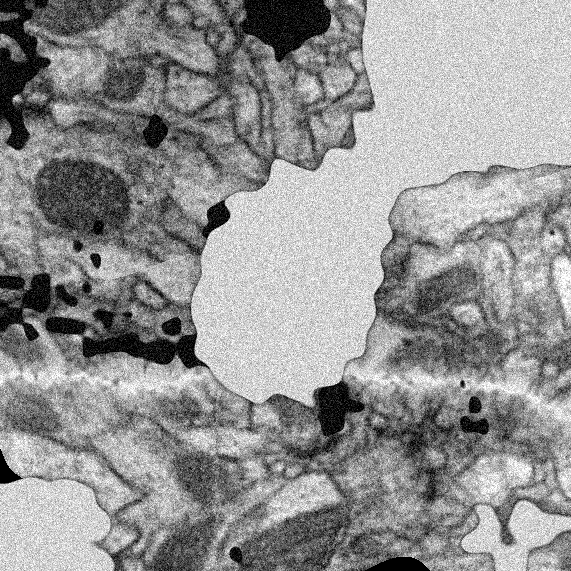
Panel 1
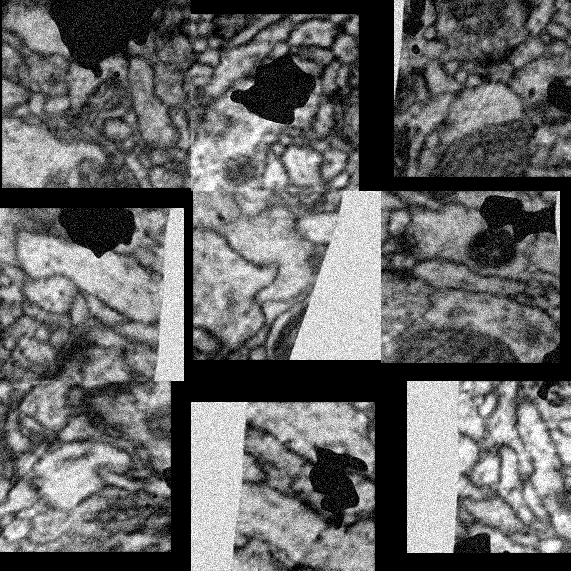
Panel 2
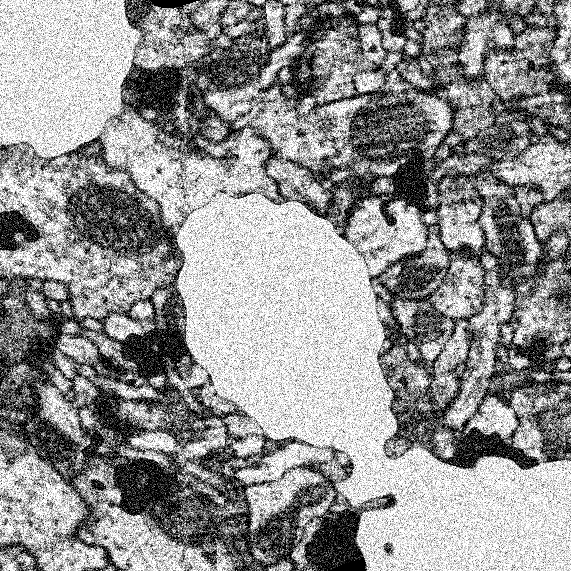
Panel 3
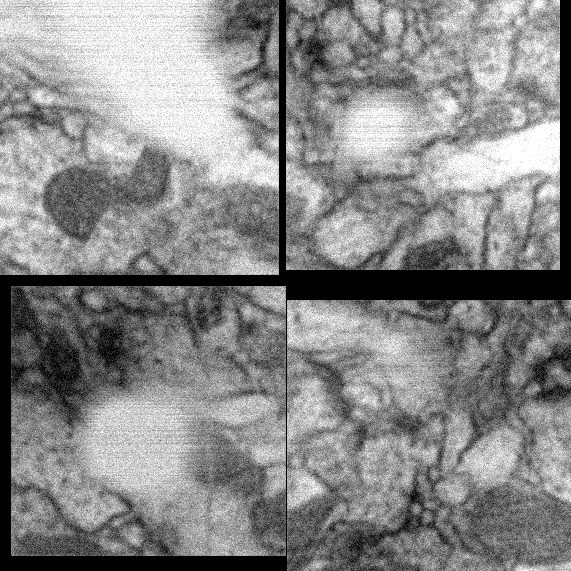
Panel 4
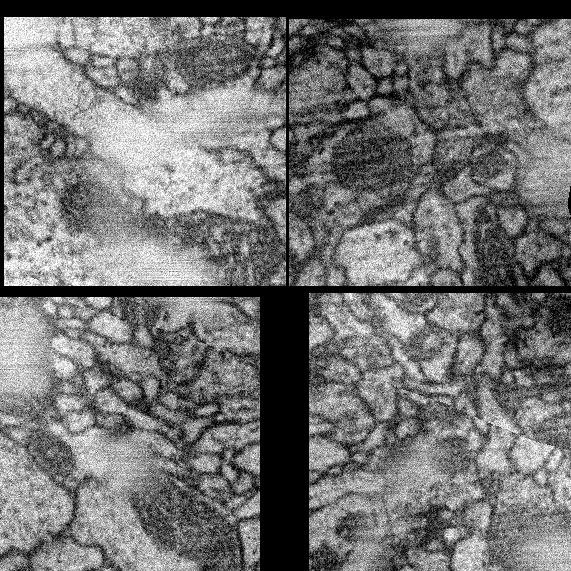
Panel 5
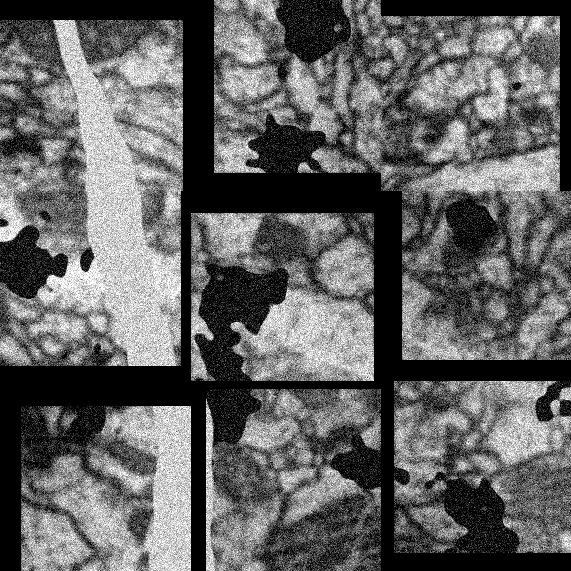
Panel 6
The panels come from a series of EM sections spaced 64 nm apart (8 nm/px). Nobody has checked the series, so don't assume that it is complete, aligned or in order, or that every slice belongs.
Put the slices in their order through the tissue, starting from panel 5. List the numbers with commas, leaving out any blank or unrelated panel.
5, 3, 4, 6, 1, 2

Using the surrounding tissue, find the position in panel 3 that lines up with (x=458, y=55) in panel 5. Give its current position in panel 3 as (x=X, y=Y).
(x=474, y=27)

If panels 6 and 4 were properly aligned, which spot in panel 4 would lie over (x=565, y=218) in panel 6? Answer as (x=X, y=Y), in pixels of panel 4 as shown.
(x=523, y=232)

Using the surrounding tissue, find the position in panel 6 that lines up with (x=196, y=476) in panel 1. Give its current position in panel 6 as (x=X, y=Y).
(x=224, y=467)

